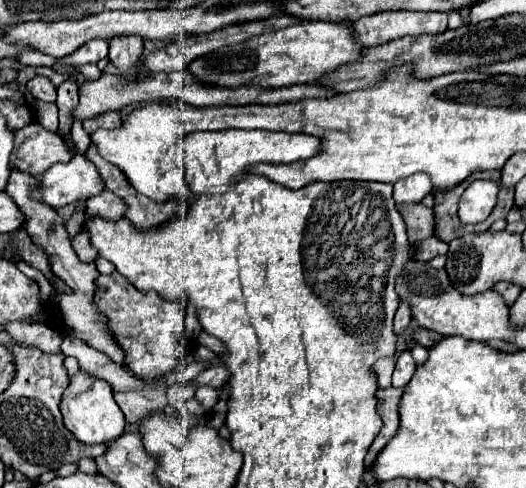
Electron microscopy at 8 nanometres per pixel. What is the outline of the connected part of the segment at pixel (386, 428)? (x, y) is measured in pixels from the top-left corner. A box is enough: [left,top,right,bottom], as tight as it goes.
[366,388,402,468]

